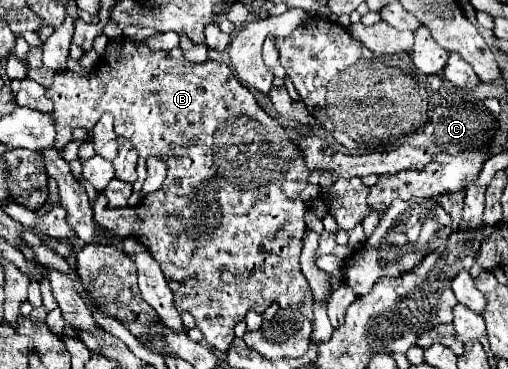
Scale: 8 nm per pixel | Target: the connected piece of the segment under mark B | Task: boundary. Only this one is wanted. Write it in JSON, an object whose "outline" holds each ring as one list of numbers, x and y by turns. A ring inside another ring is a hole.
{"outline":[[120,38,120,40,112,40,106,48,106,54,102,56,102,61,99,67,90,74,90,76,82,76,82,74,74,74,70,70,66,72,58,72,54,76,54,84,46,88,46,94,50,96,50,100,54,102,54,118,58,118,58,144,56,148,64,148,70,140,72,140,72,128,86,128,86,130,92,130,94,124,98,122,98,118,104,114,104,112,110,112,116,120,116,134,118,136,124,136,128,138,134,148,138,150,140,156,148,158,148,156,158,156,158,158,164,158,164,162,168,164,168,176,164,180,164,186,158,190,158,196,144,196,142,198,142,204,136,206,136,208,129,208,129,206,122,208,110,208,108,206,107,198,99,193,93,204,93,216,94,220,118,234,120,238,128,238,128,236,136,236,140,238,140,242,148,248,148,252,158,260,164,276,166,276,166,282,174,294,174,304,180,312,188,310,194,318,196,318,196,324,198,328,202,330,208,346,212,350,218,350,218,352,226,352,230,342,234,340,234,334,232,334,232,326,238,322,238,320,244,320,246,312,250,308,254,308,256,312,262,312,266,310,268,302,276,302,280,308,292,308,292,310,298,310,302,316,306,316,310,322,314,320,312,318,312,304,314,300,310,298,310,286,304,278,304,274,300,272,300,250,302,250,302,236,306,232,306,222,304,222,304,214,308,212,308,204,300,198,300,192,304,190,304,186,308,184,308,176,310,176,310,170,306,168,304,164,304,156,300,152,300,148,294,144,294,140,286,134,286,130,274,120,270,118,256,102,256,98,252,96,252,92,248,88,244,88,234,72,230,70,228,64,224,62,214,62,214,60,206,60,202,64,194,64,194,62,188,62,184,56,182,56,182,50,176,46,172,50,150,50,144,42,134,42,134,40,126,40,126,38]]}

